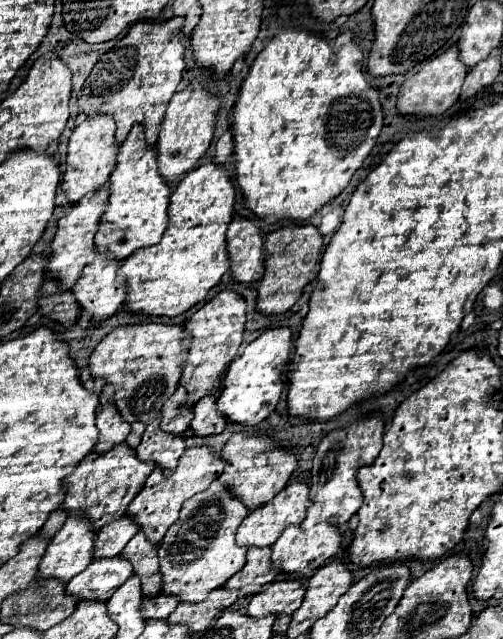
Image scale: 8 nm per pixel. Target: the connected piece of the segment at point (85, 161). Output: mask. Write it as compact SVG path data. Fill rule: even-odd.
M97 113L95 117L87 117L81 125L75 127L69 139L67 151L67 167L63 175L63 191L67 193L69 201L75 203L79 197L99 189L103 183L109 181L115 165L117 165L119 143L115 139L115 119L109 113Z

